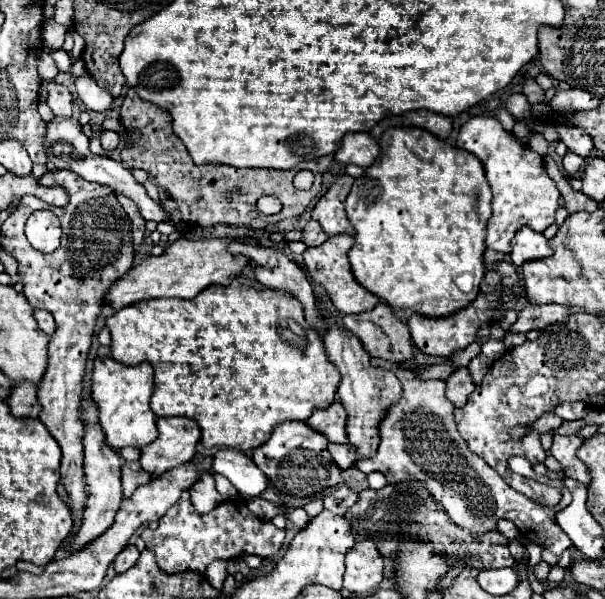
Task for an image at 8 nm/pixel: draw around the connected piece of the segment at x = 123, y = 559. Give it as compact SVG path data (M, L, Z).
M126 545L126 547L116 555L116 559L114 559L114 563L112 563L114 569L116 569L116 573L122 573L122 571L130 569L130 567L136 563L138 555L140 555L140 551L136 549L136 545Z

